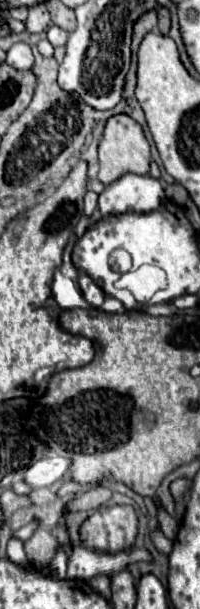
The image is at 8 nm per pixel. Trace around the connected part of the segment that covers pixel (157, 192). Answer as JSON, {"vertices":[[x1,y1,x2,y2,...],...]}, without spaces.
{"vertices":[[125,174,99,196,101,216,123,216,125,212,155,212,165,198,163,186,153,176]]}

